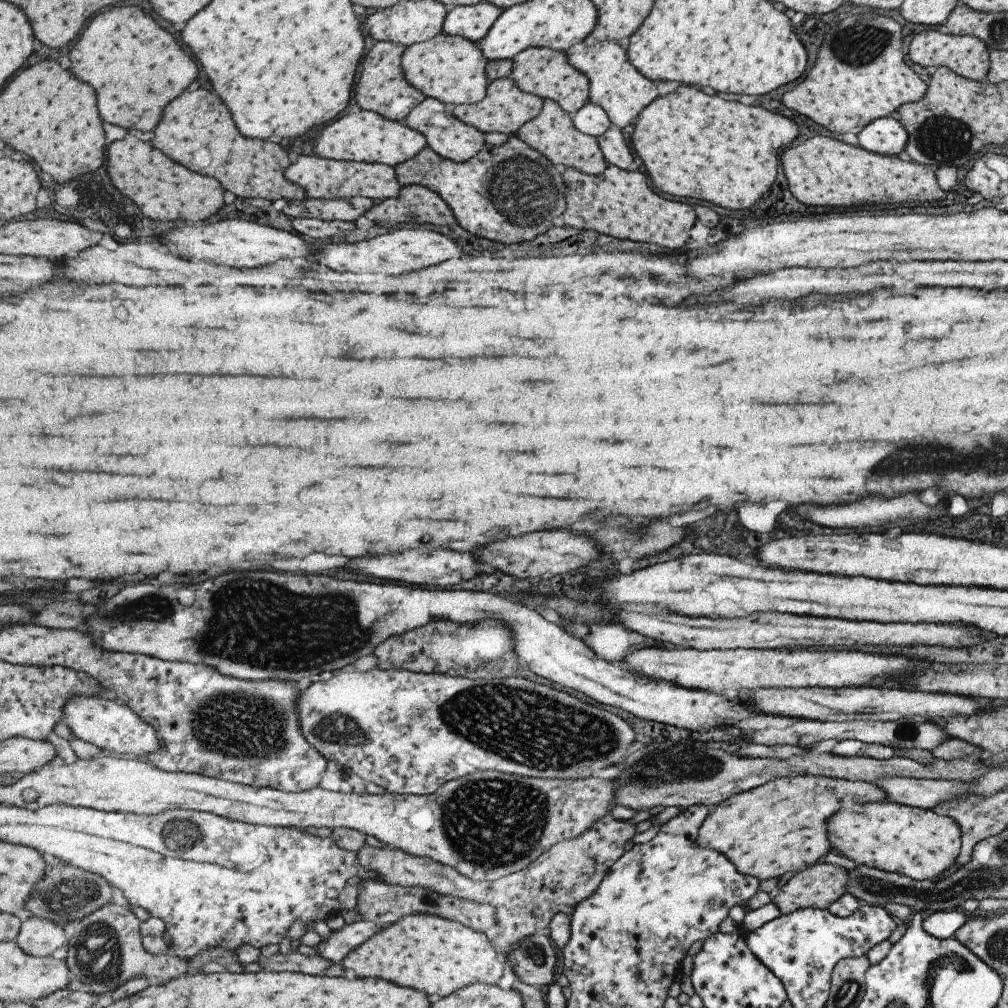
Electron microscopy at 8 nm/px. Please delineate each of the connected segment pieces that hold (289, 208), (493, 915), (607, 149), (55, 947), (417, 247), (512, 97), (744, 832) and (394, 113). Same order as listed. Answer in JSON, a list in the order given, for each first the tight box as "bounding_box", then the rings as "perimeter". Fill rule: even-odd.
[{"bounding_box":[283,197,374,222],"perimeter":[[[353,197],[348,199],[312,199],[288,202],[283,213],[291,219],[321,219],[324,221],[356,222],[374,207],[373,199]]]},{"bounding_box":[358,879,498,932],"perimeter":[[[367,879],[362,882],[361,896],[358,898],[358,912],[367,921],[376,922],[387,928],[399,922],[404,916],[425,913],[439,915],[451,920],[459,921],[479,932],[487,932],[489,928],[497,926],[498,918],[496,906],[489,903],[478,903],[469,899],[440,895],[433,889],[423,887],[406,887],[394,885],[379,879]]]},{"bounding_box":[596,129,637,170],"perimeter":[[[619,129],[607,130],[596,139],[607,166],[613,165],[623,170],[637,170],[637,164],[633,161],[633,156],[625,145]]]},{"bounding_box":[16,915,69,958],"perimeter":[[[27,915],[16,941],[28,955],[41,958],[59,956],[69,943],[63,927],[55,921]]]},{"bounding_box":[313,228,463,276],"perimeter":[[[425,228],[396,229],[366,241],[351,244],[316,242],[313,250],[315,250],[315,258],[323,266],[329,266],[337,272],[371,272],[371,274],[383,272],[391,276],[429,268],[429,264],[435,266],[449,258],[459,258],[463,253],[451,238]]]},{"bounding_box":[450,77,546,137],"perimeter":[[[511,77],[494,80],[489,86],[487,96],[478,103],[456,105],[450,108],[457,118],[485,132],[502,132],[509,137],[517,135],[527,122],[542,113],[546,99],[521,90]]]},{"bounding_box":[696,775,885,881],"perimeter":[[[811,775],[773,779],[716,804],[701,823],[696,842],[700,847],[719,851],[742,875],[755,877],[759,881],[767,878],[777,879],[785,872],[800,871],[821,861],[821,856],[829,850],[825,834],[826,818],[836,810],[883,800],[885,800],[883,790],[865,781]]]},{"bounding_box":[357,42,425,121],"perimeter":[[[379,42],[363,60],[363,72],[357,86],[357,102],[362,109],[380,112],[394,121],[404,121],[425,99],[423,91],[408,80],[402,65],[407,47],[396,42]]]}]

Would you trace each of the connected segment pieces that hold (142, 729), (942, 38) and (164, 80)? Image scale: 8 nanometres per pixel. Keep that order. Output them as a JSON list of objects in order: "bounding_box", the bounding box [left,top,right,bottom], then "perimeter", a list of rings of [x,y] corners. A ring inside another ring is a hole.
[{"bounding_box":[65,695,162,758],"perimeter":[[[75,695],[65,706],[65,722],[69,726],[75,737],[81,740],[96,744],[103,750],[112,750],[117,752],[127,752],[134,754],[136,758],[147,758],[149,753],[154,753],[162,748],[161,738],[158,732],[151,726],[151,723],[145,722],[128,704],[114,700],[105,700],[105,698],[84,697]]]},{"bounding_box":[908,30,990,81],"perimeter":[[[937,30],[917,33],[909,44],[908,57],[919,66],[947,67],[951,72],[972,81],[983,81],[990,65],[989,50],[978,38],[971,35],[943,34]]]},{"bounding_box":[71,6,199,132],"perimeter":[[[117,6],[109,12],[99,14],[77,42],[71,54],[71,62],[75,76],[83,78],[91,86],[95,86],[95,90],[99,90],[99,110],[105,122],[119,124],[127,130],[139,128],[143,132],[153,132],[161,122],[163,110],[175,98],[179,98],[199,76],[197,62],[187,54],[187,50],[177,42],[177,38],[165,28],[161,28],[157,20],[145,14],[139,6]]]}]

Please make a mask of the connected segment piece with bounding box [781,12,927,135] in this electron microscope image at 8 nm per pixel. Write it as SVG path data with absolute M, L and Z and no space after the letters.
M863 12L857 16L847 16L839 24L835 24L823 38L819 48L819 58L803 78L803 84L797 82L793 90L782 93L783 105L809 118L833 132L833 134L857 134L872 120L887 117L893 110L903 104L917 102L926 91L927 85L919 76L903 62L901 51L901 27L890 17Z

